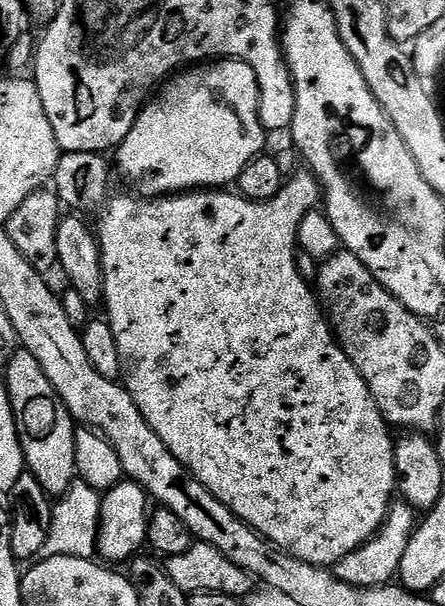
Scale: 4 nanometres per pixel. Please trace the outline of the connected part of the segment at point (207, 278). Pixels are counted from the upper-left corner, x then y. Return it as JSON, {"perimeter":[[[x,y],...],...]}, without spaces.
{"perimeter":[[[73,152],[73,153],[72,153],[72,154],[69,154],[69,153],[64,153],[64,154],[63,154],[63,155],[62,155],[62,157],[60,157],[60,160],[59,160],[59,167],[57,167],[57,168],[56,168],[56,170],[55,170],[55,175],[54,175],[54,177],[55,177],[55,178],[56,178],[56,179],[57,179],[57,181],[58,181],[58,180],[59,180],[59,186],[58,186],[58,185],[57,185],[57,193],[58,193],[58,195],[59,195],[59,197],[60,197],[60,199],[61,199],[61,202],[62,202],[62,205],[63,205],[63,206],[64,206],[64,207],[67,207],[67,206],[71,206],[71,207],[67,207],[67,208],[70,208],[70,209],[71,209],[71,210],[72,210],[72,211],[75,211],[75,212],[84,212],[84,211],[83,211],[83,210],[99,210],[99,209],[101,209],[101,208],[102,208],[102,206],[103,206],[103,205],[104,205],[104,206],[103,206],[103,211],[101,211],[101,212],[100,212],[100,214],[99,214],[99,218],[100,218],[100,220],[101,220],[101,221],[103,221],[103,223],[101,223],[101,224],[100,224],[100,226],[97,226],[97,237],[98,237],[98,239],[99,239],[99,247],[100,247],[100,248],[101,248],[101,268],[102,268],[102,269],[103,269],[103,301],[102,301],[102,305],[103,305],[103,306],[104,306],[104,307],[106,307],[106,306],[107,306],[107,314],[106,314],[106,313],[105,313],[105,320],[106,320],[106,321],[107,321],[107,322],[108,322],[108,324],[109,324],[109,325],[110,325],[110,326],[111,326],[111,327],[112,327],[112,328],[113,328],[113,337],[115,337],[115,338],[116,338],[116,340],[117,340],[117,353],[119,353],[119,355],[121,355],[121,368],[122,368],[122,369],[123,369],[123,373],[122,373],[122,375],[121,375],[121,382],[122,382],[122,385],[124,385],[124,386],[126,386],[126,387],[127,387],[127,391],[128,391],[128,392],[129,392],[129,396],[133,396],[133,400],[134,400],[134,401],[135,401],[135,403],[136,403],[136,404],[137,404],[137,408],[138,408],[138,409],[139,409],[139,411],[140,411],[140,412],[141,412],[141,416],[145,416],[145,420],[146,420],[146,421],[147,421],[147,423],[148,423],[148,424],[149,424],[149,428],[153,428],[153,432],[157,432],[157,436],[161,436],[161,444],[165,444],[165,448],[169,448],[169,452],[173,452],[173,456],[177,456],[177,460],[181,460],[181,464],[182,464],[182,465],[183,465],[183,467],[185,467],[185,469],[187,469],[187,470],[190,470],[190,472],[191,472],[191,474],[192,474],[192,476],[193,476],[193,477],[195,477],[195,478],[196,478],[196,479],[197,479],[197,480],[201,480],[201,484],[205,484],[205,488],[209,488],[209,492],[213,492],[213,496],[217,496],[217,500],[221,500],[221,504],[225,504],[225,505],[226,505],[226,506],[227,506],[227,507],[229,507],[229,509],[230,509],[230,510],[231,510],[231,511],[232,511],[232,512],[233,512],[233,513],[234,513],[234,514],[235,514],[235,515],[237,515],[237,516],[238,516],[238,517],[239,517],[239,519],[240,519],[240,520],[242,520],[242,522],[246,522],[246,523],[247,523],[247,525],[248,525],[248,526],[251,526],[251,527],[253,527],[253,529],[254,529],[254,530],[256,530],[256,532],[258,532],[258,534],[260,534],[260,535],[261,535],[261,536],[262,536],[262,537],[263,537],[263,538],[265,538],[265,539],[267,539],[267,541],[268,541],[268,542],[272,542],[272,543],[273,543],[273,545],[275,545],[275,547],[276,547],[276,548],[278,548],[278,549],[279,549],[279,550],[280,550],[280,551],[283,551],[283,552],[286,552],[286,553],[289,553],[289,554],[292,554],[292,556],[293,556],[293,557],[294,557],[294,558],[300,558],[300,559],[301,559],[301,560],[305,560],[305,561],[306,561],[306,562],[308,562],[308,563],[309,563],[309,564],[313,564],[313,565],[314,565],[314,566],[325,566],[325,567],[328,567],[328,568],[331,568],[331,567],[334,567],[334,565],[335,565],[335,563],[336,563],[336,562],[339,562],[339,561],[340,561],[340,560],[341,560],[341,559],[342,559],[342,558],[344,558],[344,557],[345,557],[345,556],[349,556],[349,555],[350,555],[350,554],[352,554],[352,552],[354,552],[354,551],[355,551],[355,550],[356,550],[356,548],[358,548],[358,547],[359,547],[359,546],[364,546],[364,545],[365,545],[365,544],[366,544],[366,542],[367,542],[367,541],[368,541],[368,540],[370,540],[370,538],[374,538],[374,537],[375,537],[375,535],[376,535],[376,534],[378,534],[378,533],[379,533],[379,528],[380,528],[380,526],[382,526],[382,524],[383,524],[383,521],[385,521],[385,520],[386,520],[386,518],[387,518],[387,511],[388,511],[388,510],[390,510],[390,509],[391,509],[391,507],[392,507],[392,505],[393,505],[393,499],[394,499],[394,498],[395,498],[395,497],[396,497],[396,494],[397,494],[397,483],[396,483],[396,480],[395,480],[395,438],[394,438],[394,437],[393,437],[393,430],[392,430],[392,427],[391,427],[391,426],[390,426],[390,425],[389,425],[389,423],[387,423],[387,422],[386,422],[386,420],[384,420],[384,419],[383,419],[383,414],[382,414],[382,413],[381,413],[381,411],[379,411],[379,409],[378,409],[378,408],[377,408],[377,404],[376,404],[376,403],[375,403],[375,401],[374,401],[374,400],[373,400],[373,396],[372,396],[372,395],[371,395],[371,393],[370,393],[370,392],[369,392],[369,388],[368,388],[368,387],[367,387],[367,385],[366,385],[366,384],[365,384],[365,380],[364,380],[364,379],[363,379],[363,377],[362,377],[362,376],[361,376],[361,372],[357,372],[357,368],[353,368],[353,364],[352,364],[352,363],[351,363],[351,361],[350,361],[350,360],[349,360],[349,356],[345,356],[345,352],[344,352],[344,351],[343,351],[343,350],[342,350],[342,348],[341,348],[341,347],[340,347],[340,346],[339,346],[339,341],[337,341],[337,339],[336,339],[336,338],[335,338],[335,333],[333,333],[333,331],[332,331],[332,330],[331,330],[331,323],[330,323],[330,322],[328,322],[328,320],[327,320],[327,316],[326,316],[326,314],[324,314],[324,312],[323,312],[323,308],[322,308],[322,306],[320,306],[320,305],[319,305],[319,300],[318,300],[318,297],[317,297],[317,294],[316,294],[316,291],[315,291],[315,290],[314,290],[314,289],[312,289],[312,287],[311,287],[311,286],[310,286],[310,285],[309,285],[309,284],[308,284],[308,283],[307,283],[307,282],[306,282],[306,281],[305,281],[305,279],[304,279],[304,278],[303,278],[303,277],[302,277],[302,276],[300,276],[300,274],[299,274],[299,273],[298,273],[298,272],[297,272],[297,264],[296,264],[296,263],[295,263],[295,256],[296,256],[296,253],[297,253],[297,243],[298,243],[298,241],[299,241],[299,225],[300,225],[300,224],[301,224],[301,223],[302,223],[302,222],[303,222],[303,221],[305,221],[305,219],[306,219],[306,218],[307,218],[307,217],[308,217],[308,215],[310,215],[310,214],[307,214],[307,213],[309,213],[309,212],[310,212],[310,210],[311,210],[311,209],[313,209],[313,208],[314,208],[314,206],[315,206],[315,205],[317,205],[317,204],[318,204],[318,205],[320,205],[320,202],[321,202],[321,187],[320,187],[320,184],[319,184],[319,182],[318,182],[318,180],[317,180],[317,179],[315,179],[315,176],[314,176],[314,174],[312,174],[312,173],[311,173],[311,171],[310,171],[310,170],[308,170],[308,169],[306,169],[306,168],[303,168],[303,169],[300,169],[300,170],[299,170],[299,171],[298,171],[298,172],[296,172],[296,173],[295,173],[295,174],[294,174],[294,175],[292,175],[292,176],[291,176],[291,177],[288,177],[288,178],[287,178],[287,179],[286,179],[286,182],[285,182],[285,185],[284,185],[284,187],[283,187],[283,190],[282,190],[282,191],[281,191],[281,192],[277,192],[277,196],[273,196],[273,200],[269,200],[269,201],[268,201],[268,202],[250,202],[250,201],[249,201],[249,199],[247,199],[247,198],[244,198],[244,197],[243,197],[243,195],[242,195],[242,194],[240,194],[240,193],[238,193],[238,192],[232,192],[232,194],[227,194],[227,193],[231,193],[231,192],[228,192],[228,191],[227,191],[227,190],[226,190],[226,189],[223,189],[223,188],[200,188],[200,189],[197,189],[197,190],[192,190],[192,191],[190,191],[190,192],[184,192],[184,193],[182,193],[182,194],[173,194],[173,195],[170,195],[170,196],[164,196],[164,197],[161,197],[161,198],[152,198],[152,199],[150,199],[150,200],[144,200],[144,199],[143,199],[143,198],[142,198],[142,197],[139,197],[139,196],[134,196],[134,197],[135,197],[135,198],[130,198],[130,196],[129,196],[129,195],[127,195],[127,194],[123,194],[123,195],[121,195],[121,196],[120,196],[120,198],[111,198],[111,199],[109,199],[109,200],[108,200],[108,202],[107,202],[107,197],[109,197],[109,196],[110,196],[110,194],[111,194],[111,174],[112,174],[112,178],[113,178],[113,170],[112,170],[112,167],[111,167],[111,170],[110,170],[110,168],[109,168],[109,167],[107,167],[107,162],[106,162],[106,160],[105,160],[105,159],[106,159],[106,157],[104,157],[104,155],[103,155],[103,154],[90,154],[90,153],[89,153],[89,152]]]}

